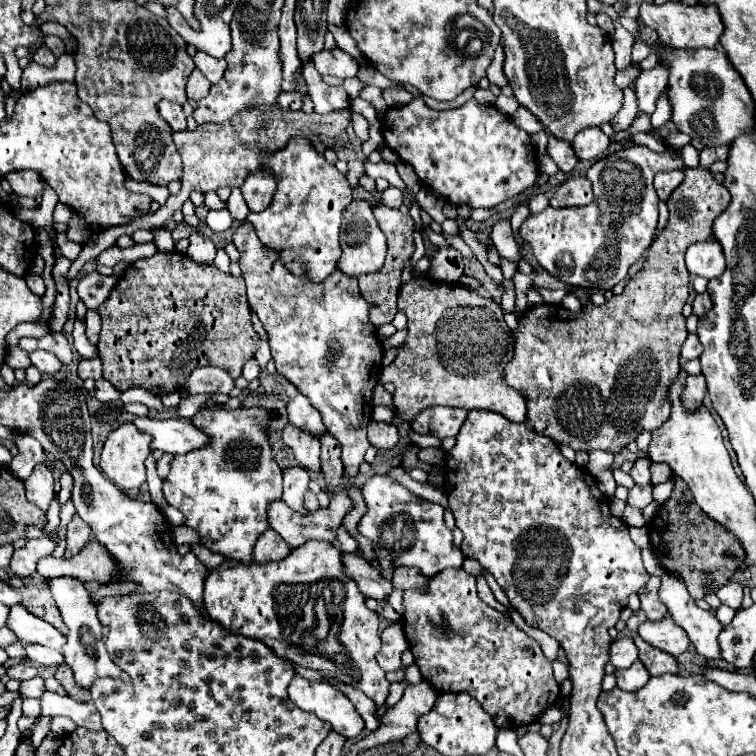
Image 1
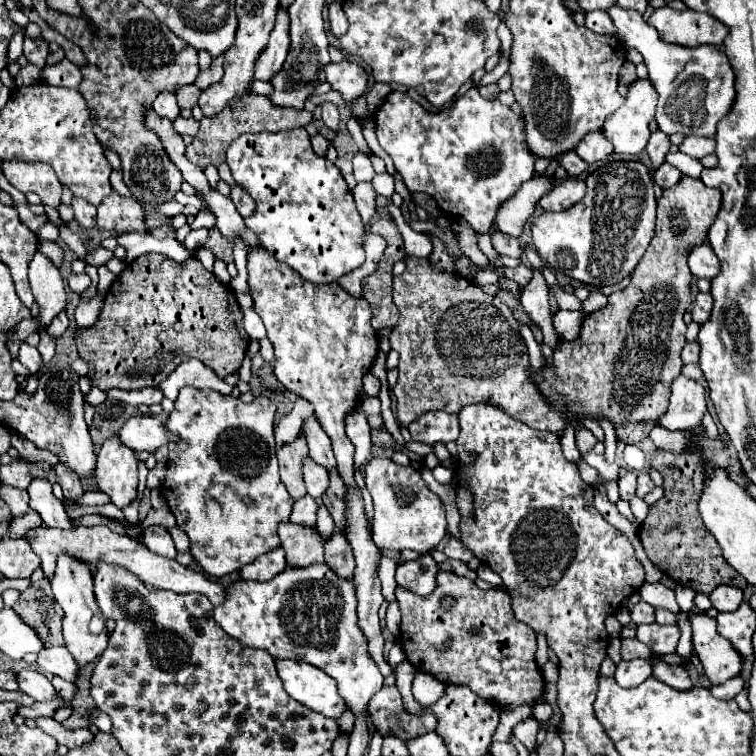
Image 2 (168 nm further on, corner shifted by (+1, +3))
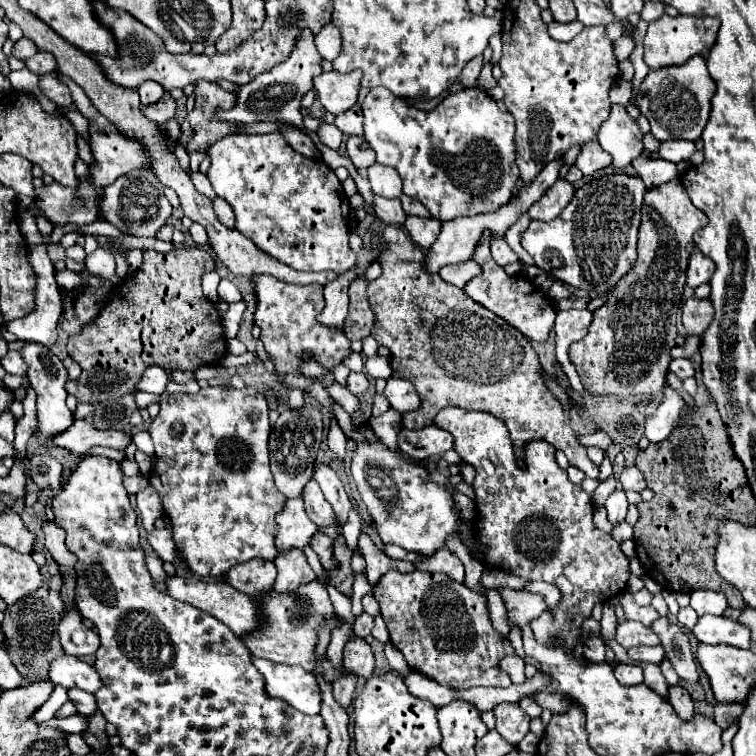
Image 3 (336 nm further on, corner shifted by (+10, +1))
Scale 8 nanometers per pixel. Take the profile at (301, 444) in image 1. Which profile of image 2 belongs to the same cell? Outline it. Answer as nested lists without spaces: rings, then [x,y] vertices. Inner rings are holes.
[[[305,459],[303,477],[305,477],[307,493],[313,499],[319,499],[319,497],[323,497],[327,493],[327,489],[329,489],[329,475],[325,473],[325,469],[321,469],[321,465],[313,465],[313,459]]]

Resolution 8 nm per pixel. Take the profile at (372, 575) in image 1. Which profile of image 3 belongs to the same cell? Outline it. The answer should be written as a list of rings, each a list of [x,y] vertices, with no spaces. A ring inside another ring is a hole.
[[[314,533],[314,537],[310,539],[310,547],[316,551],[316,555],[320,557],[320,563],[324,565],[326,571],[332,571],[332,567],[336,567],[336,559],[332,555],[332,539],[324,533]]]

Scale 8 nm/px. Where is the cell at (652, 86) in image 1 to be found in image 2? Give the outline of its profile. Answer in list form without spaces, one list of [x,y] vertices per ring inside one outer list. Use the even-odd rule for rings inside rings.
[[[637,79],[635,83],[631,83],[629,93],[625,97],[625,105],[621,105],[621,109],[617,109],[611,117],[607,117],[603,123],[603,129],[601,129],[603,135],[613,143],[615,153],[631,157],[631,155],[637,155],[645,149],[649,135],[651,135],[649,123],[655,117],[655,105],[657,105],[657,93],[655,93],[651,81]]]

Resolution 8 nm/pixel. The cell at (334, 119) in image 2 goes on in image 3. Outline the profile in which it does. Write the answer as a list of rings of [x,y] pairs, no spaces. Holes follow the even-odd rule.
[[[322,123],[322,125],[320,125],[320,129],[318,129],[316,133],[318,133],[320,143],[324,143],[326,147],[330,147],[330,149],[338,149],[338,147],[340,147],[340,141],[342,141],[342,131],[340,131],[336,125]]]

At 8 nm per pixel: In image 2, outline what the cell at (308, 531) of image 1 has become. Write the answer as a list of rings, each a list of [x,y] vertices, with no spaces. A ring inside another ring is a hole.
[[[281,523],[279,525],[281,547],[287,553],[287,567],[309,567],[323,563],[323,539],[317,529],[305,529],[303,525]]]

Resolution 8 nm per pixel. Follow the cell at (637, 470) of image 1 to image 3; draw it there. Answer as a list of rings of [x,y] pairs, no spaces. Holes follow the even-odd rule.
[[[616,489],[604,503],[606,511],[608,511],[608,519],[612,521],[612,525],[616,525],[618,521],[622,521],[626,517],[628,511],[628,499],[626,499],[626,491]]]

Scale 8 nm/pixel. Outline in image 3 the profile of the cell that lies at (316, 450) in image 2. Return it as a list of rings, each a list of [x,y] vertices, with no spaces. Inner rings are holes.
[[[318,465],[318,467],[314,467],[312,479],[318,481],[318,485],[320,485],[326,501],[332,505],[338,521],[346,523],[348,511],[352,505],[350,505],[350,499],[346,495],[346,489],[344,489],[338,473],[330,465]]]

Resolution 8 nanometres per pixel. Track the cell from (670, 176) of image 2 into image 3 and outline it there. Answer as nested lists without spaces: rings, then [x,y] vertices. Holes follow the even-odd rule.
[[[638,157],[632,161],[634,169],[638,171],[638,177],[644,181],[646,189],[654,189],[674,177],[678,177],[676,165],[668,163],[664,159],[648,159],[648,157]]]

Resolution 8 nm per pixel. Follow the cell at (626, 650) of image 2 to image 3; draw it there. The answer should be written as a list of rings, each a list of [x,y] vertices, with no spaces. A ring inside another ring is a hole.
[[[646,645],[630,647],[628,657],[636,663],[660,663],[664,659],[664,649],[660,645],[656,645],[656,647],[646,647]]]

